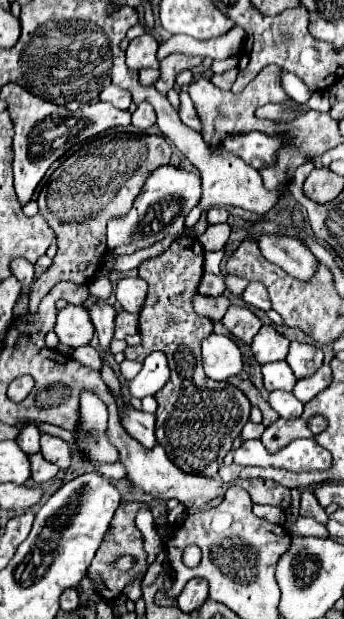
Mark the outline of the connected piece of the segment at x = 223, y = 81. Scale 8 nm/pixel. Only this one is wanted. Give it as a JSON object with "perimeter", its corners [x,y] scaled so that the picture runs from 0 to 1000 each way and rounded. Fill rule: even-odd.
{"perimeter":[[[674,108],[674,111],[663,111],[663,115],[651,115],[645,121],[616,121],[616,134],[628,137],[628,141],[640,141],[640,144],[669,144],[674,141],[674,134],[686,131],[686,121],[692,121],[692,111],[686,108]]]}

